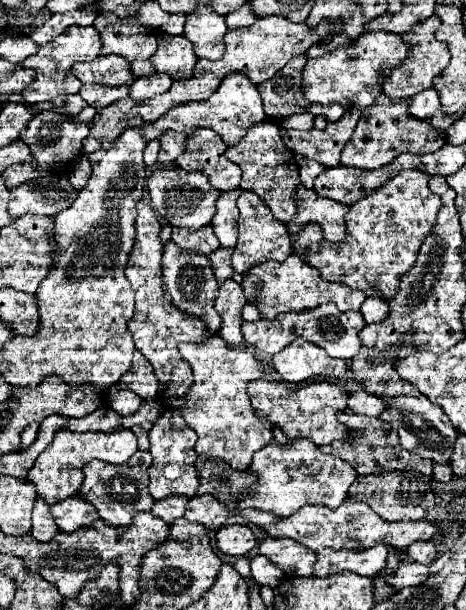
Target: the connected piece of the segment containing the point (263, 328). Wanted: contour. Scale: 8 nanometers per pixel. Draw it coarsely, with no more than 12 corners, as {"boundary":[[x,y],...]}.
{"boundary":[[335,304],[243,322],[247,344],[277,354],[297,336],[333,358],[361,350],[357,310]]}

